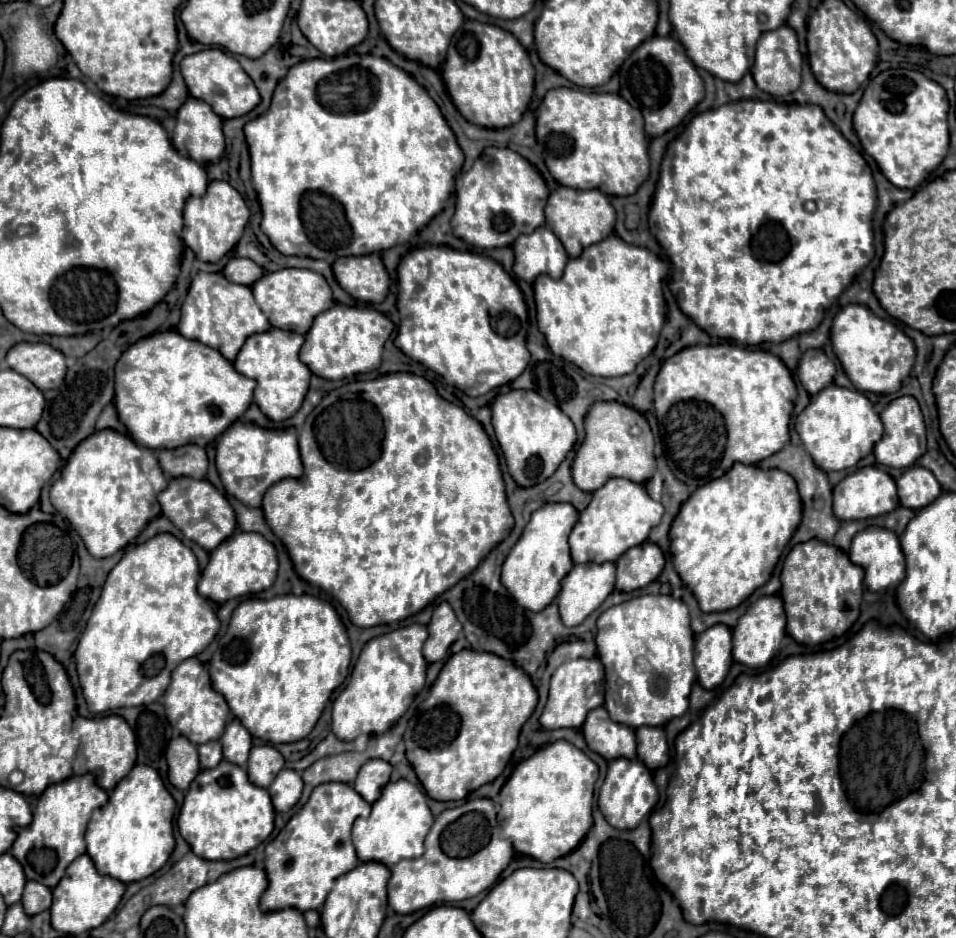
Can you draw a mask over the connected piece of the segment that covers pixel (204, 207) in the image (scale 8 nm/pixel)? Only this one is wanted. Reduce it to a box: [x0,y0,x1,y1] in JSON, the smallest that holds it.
[180,178,250,263]

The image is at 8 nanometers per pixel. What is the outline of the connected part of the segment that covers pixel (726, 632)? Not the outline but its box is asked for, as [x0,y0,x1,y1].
[694,625,732,689]

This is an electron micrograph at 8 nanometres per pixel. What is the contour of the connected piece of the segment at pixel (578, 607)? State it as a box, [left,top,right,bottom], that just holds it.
[558,563,614,627]

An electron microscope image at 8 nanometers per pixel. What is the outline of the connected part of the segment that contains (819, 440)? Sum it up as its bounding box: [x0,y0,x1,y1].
[794,385,882,471]

